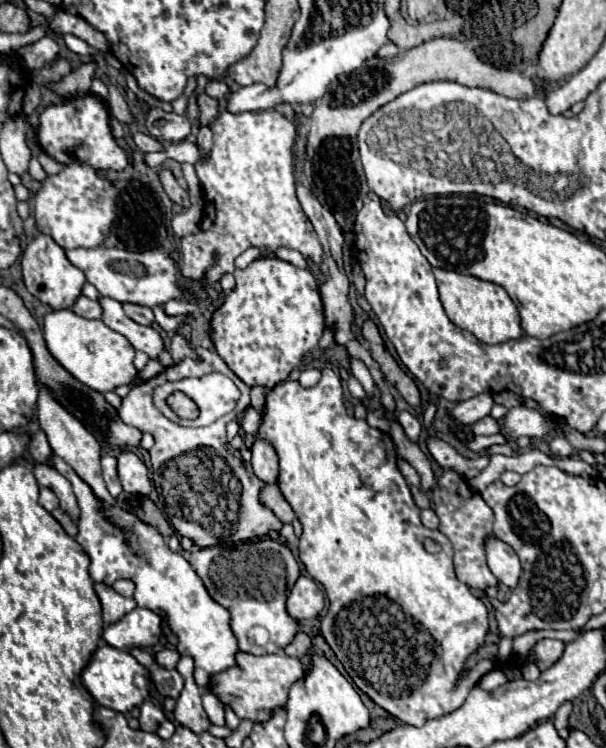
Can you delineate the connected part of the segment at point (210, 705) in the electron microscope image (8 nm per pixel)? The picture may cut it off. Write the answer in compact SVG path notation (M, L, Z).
M211 692L203 694L203 708L205 708L207 718L209 718L211 724L225 726L225 708L223 708L223 704L217 700L217 696L213 696Z

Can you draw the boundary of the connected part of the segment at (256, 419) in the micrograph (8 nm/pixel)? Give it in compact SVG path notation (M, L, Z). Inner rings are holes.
M247 408L241 418L241 428L243 428L243 432L255 434L259 428L259 422L261 422L261 414L255 408Z

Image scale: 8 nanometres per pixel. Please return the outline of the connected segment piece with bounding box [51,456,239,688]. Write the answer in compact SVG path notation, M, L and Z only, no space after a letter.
M51 456L53 460L53 468L63 474L71 484L73 484L73 492L77 496L77 504L79 504L79 534L77 534L77 542L83 546L83 550L89 554L91 558L91 566L89 566L89 574L95 582L103 582L107 586L111 586L117 578L131 578L135 582L135 602L139 608L147 608L153 612L163 612L167 618L167 624L171 628L171 632L177 636L179 640L179 654L187 654L193 656L195 660L195 682L199 688L205 688L209 684L209 676L223 672L227 668L231 668L235 664L235 654L239 652L237 648L237 640L229 628L229 612L225 608L221 608L205 590L201 578L193 572L191 564L177 552L171 552L169 546L163 540L163 546L149 546L147 554L141 552L141 546L133 540L135 534L135 522L141 522L135 514L129 514L125 510L121 510L119 506L103 506L103 502L93 494L93 490L75 474L75 470L63 462L59 456Z

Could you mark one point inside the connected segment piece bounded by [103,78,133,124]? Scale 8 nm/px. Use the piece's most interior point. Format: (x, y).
(117, 105)

